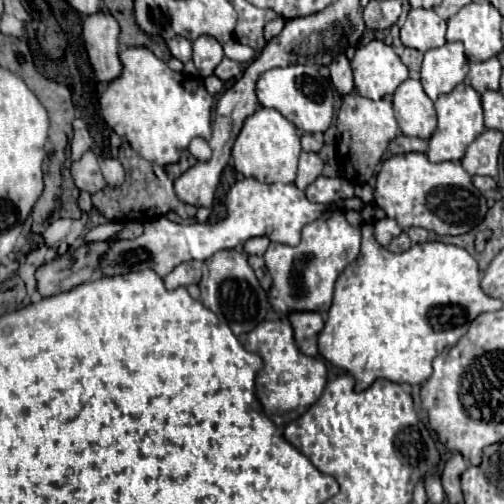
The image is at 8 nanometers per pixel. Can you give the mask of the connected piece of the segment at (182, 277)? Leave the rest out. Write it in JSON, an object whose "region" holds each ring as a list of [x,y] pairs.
{"region":[[[191,260],[191,262],[181,262],[179,266],[175,266],[165,278],[165,286],[169,290],[175,290],[179,286],[189,286],[189,284],[197,284],[201,280],[201,268],[203,268],[203,262],[197,262],[197,260]]]}

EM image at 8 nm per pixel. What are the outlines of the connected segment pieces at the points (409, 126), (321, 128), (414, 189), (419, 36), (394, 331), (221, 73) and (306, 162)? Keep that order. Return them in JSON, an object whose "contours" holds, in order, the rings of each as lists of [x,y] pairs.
{"contours":[[[[407,78],[393,94],[393,110],[397,124],[405,136],[429,138],[437,126],[437,116],[431,98],[415,78]]],[[[287,66],[267,70],[257,82],[257,98],[261,106],[281,112],[301,132],[325,132],[333,122],[335,86],[323,78],[317,66]]],[[[423,152],[387,158],[377,174],[373,196],[375,204],[383,208],[389,218],[397,220],[403,230],[421,226],[441,236],[457,236],[473,230],[487,212],[487,202],[485,198],[481,200],[483,194],[473,186],[471,176],[459,162],[433,164]]],[[[417,8],[407,14],[407,20],[401,28],[401,42],[407,48],[427,52],[445,44],[445,30],[447,22],[441,20],[433,10]]],[[[365,222],[361,226],[361,254],[335,282],[333,304],[319,332],[319,354],[333,366],[347,370],[359,382],[357,390],[369,388],[377,378],[387,378],[397,384],[423,384],[433,372],[433,358],[447,346],[457,344],[479,314],[499,308],[501,302],[481,290],[477,260],[467,250],[445,242],[423,242],[395,254],[375,240],[373,226]]],[[[223,58],[223,60],[219,62],[219,66],[215,68],[215,76],[219,76],[223,82],[235,80],[235,78],[241,76],[241,66],[239,66],[239,62],[235,62],[235,60]]],[[[301,152],[295,186],[305,190],[321,174],[321,170],[323,170],[323,160],[315,152]]]]}

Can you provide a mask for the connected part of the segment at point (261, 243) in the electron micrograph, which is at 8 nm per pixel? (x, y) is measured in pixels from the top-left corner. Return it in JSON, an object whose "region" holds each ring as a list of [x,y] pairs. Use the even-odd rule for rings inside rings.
{"region":[[[251,238],[243,244],[243,250],[245,254],[257,254],[257,256],[263,256],[265,250],[269,246],[269,238]]]}

